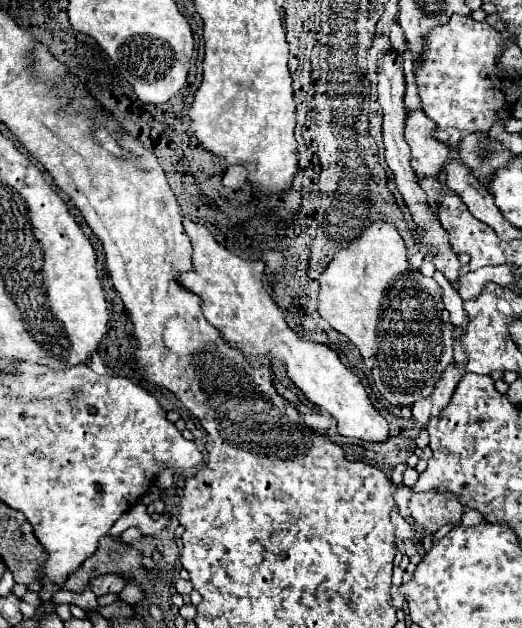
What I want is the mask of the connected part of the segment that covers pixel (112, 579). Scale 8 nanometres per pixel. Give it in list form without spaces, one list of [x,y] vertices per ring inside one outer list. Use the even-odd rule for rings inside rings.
[[[105,574],[99,578],[93,578],[89,582],[89,588],[95,592],[95,596],[103,596],[103,594],[119,594],[123,590],[123,580],[119,580],[117,574]]]

